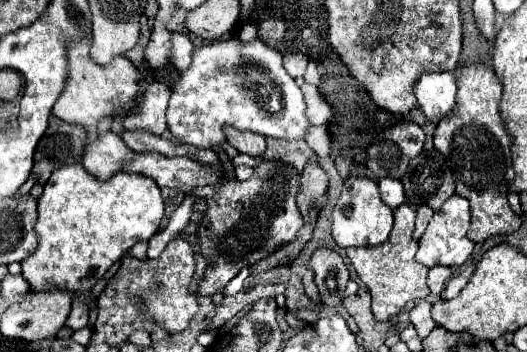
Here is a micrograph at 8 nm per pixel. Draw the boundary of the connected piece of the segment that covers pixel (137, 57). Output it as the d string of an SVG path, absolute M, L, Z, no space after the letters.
M143 16L143 18L141 18L141 36L139 36L139 42L135 44L135 48L131 48L131 50L127 50L127 52L123 54L123 56L125 56L125 58L129 58L135 66L143 64L143 50L145 50L147 42L149 42L149 34L151 34L151 30L149 30L147 18Z

